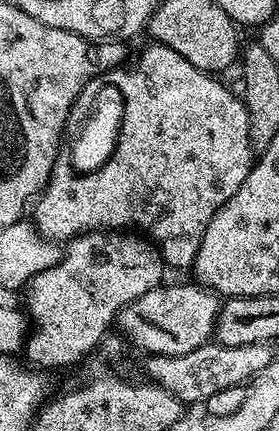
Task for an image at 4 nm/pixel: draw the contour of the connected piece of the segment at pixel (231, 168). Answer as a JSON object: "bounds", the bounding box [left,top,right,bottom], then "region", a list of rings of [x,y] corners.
{"bounds":[33,43,253,269],"region":[[[152,43],[150,47],[140,54],[139,61],[136,64],[132,63],[127,68],[131,76],[115,75],[114,82],[110,84],[114,91],[119,91],[118,99],[127,107],[127,120],[121,120],[119,137],[116,140],[115,149],[111,156],[99,169],[89,173],[80,172],[76,174],[70,167],[56,166],[51,171],[51,177],[46,188],[42,189],[41,195],[34,201],[33,212],[35,208],[35,218],[33,218],[33,224],[41,235],[56,242],[70,242],[76,236],[81,236],[83,233],[92,230],[135,229],[142,233],[144,237],[149,238],[151,243],[159,249],[159,253],[163,255],[164,265],[168,269],[190,269],[197,258],[201,238],[205,234],[209,222],[215,217],[215,212],[222,204],[229,202],[229,198],[233,198],[233,194],[237,194],[241,182],[245,182],[245,178],[251,172],[253,149],[249,138],[249,116],[242,99],[236,93],[234,96],[225,85],[218,84],[215,81],[218,79],[214,75],[202,72],[197,66],[185,62],[185,58],[181,58],[181,54],[177,54],[177,50],[169,50],[169,46]]]}

